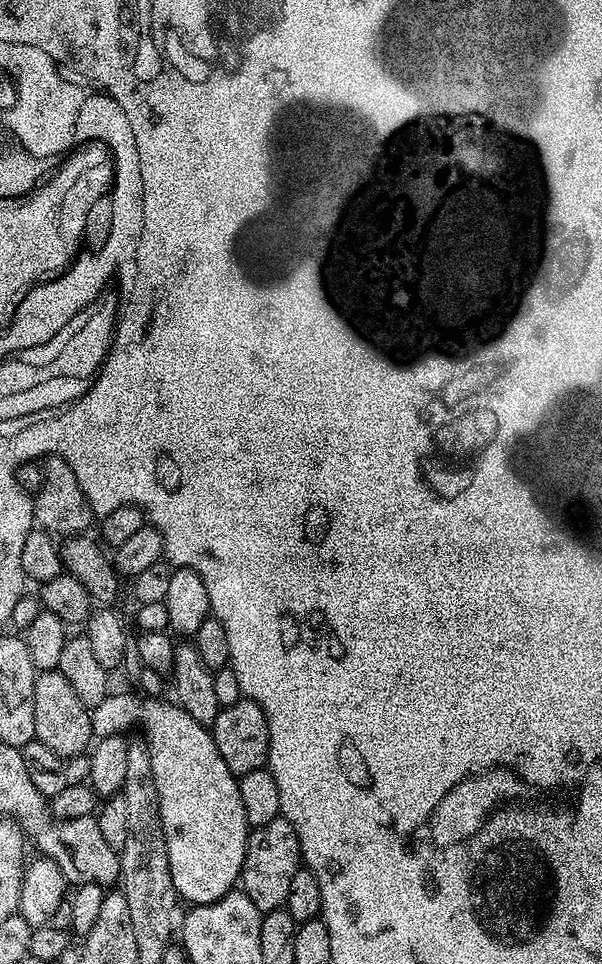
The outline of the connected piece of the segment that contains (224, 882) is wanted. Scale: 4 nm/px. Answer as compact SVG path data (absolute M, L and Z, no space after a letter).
M120 692L117 696L116 693L110 694L97 708L91 709L92 731L97 737L119 736L131 733L131 728L135 724L140 724L141 730L144 731L142 739L150 750L150 767L154 769L154 786L158 786L158 806L160 807L162 834L166 834L166 854L170 858L170 878L174 878L176 895L181 901L189 900L187 903L192 906L218 902L227 892L233 891L237 887L242 862L246 858L250 826L246 822L246 810L242 810L242 794L238 794L239 779L232 773L230 766L226 766L226 762L222 762L222 754L218 754L218 746L214 746L212 733L205 725L194 722L194 718L190 718L190 714L186 714L186 710L182 710L179 704L175 702L167 704L167 699L164 698L145 698L140 694L135 695L131 696L128 692Z

